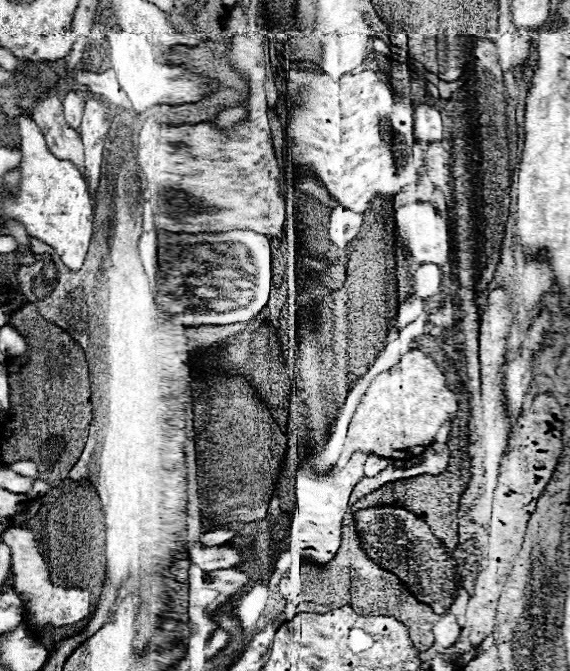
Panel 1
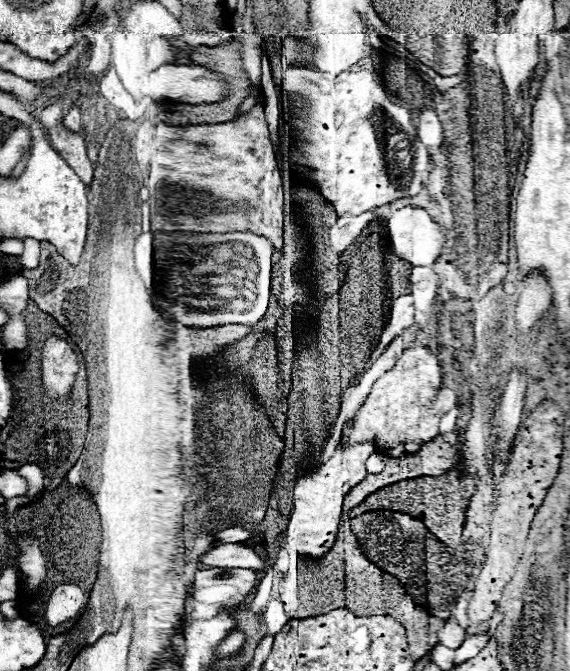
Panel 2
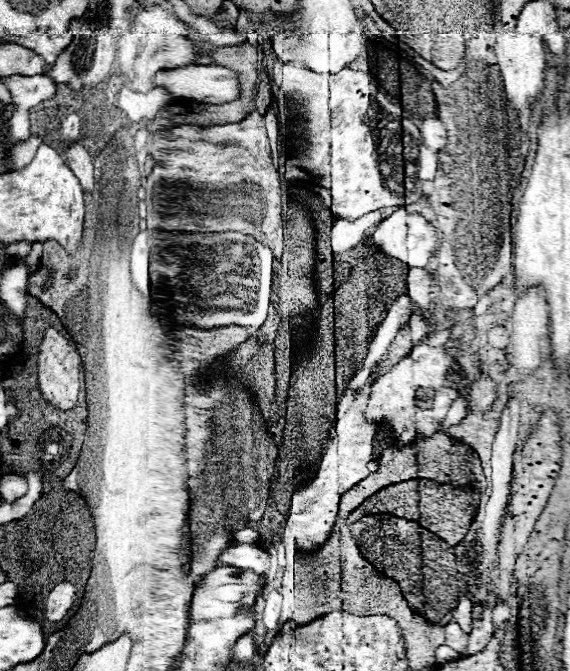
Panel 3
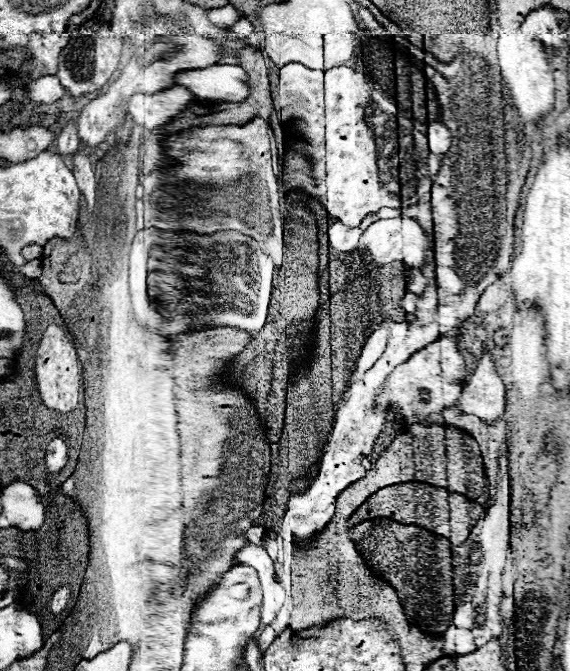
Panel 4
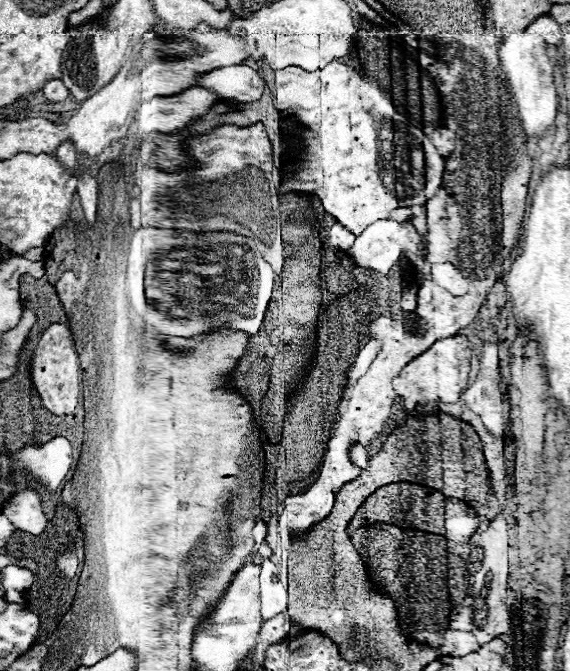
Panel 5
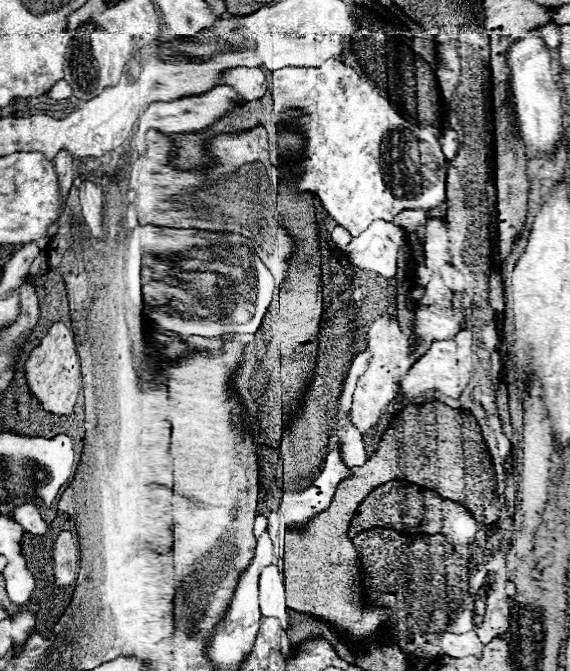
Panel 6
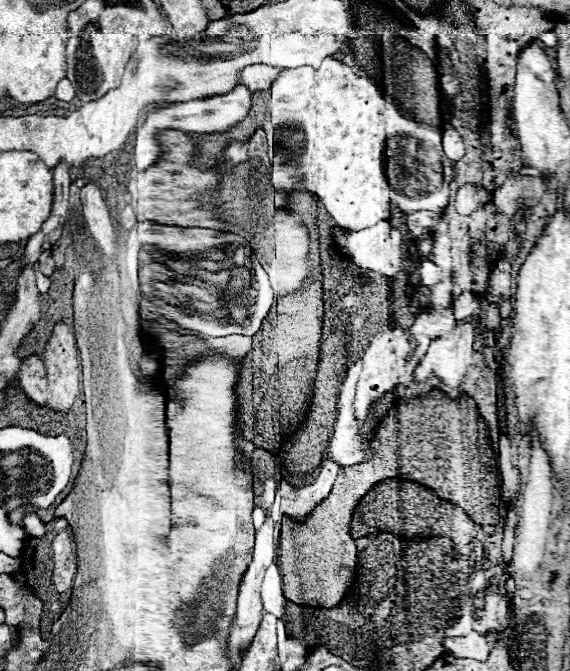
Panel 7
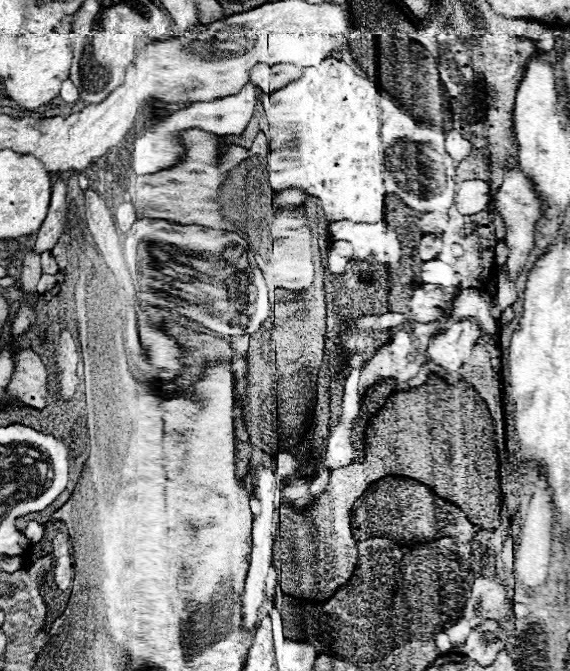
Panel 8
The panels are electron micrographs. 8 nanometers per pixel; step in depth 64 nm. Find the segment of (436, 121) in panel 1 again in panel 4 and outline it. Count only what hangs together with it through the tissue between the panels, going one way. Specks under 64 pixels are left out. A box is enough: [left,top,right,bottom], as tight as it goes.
[424,122,452,154]

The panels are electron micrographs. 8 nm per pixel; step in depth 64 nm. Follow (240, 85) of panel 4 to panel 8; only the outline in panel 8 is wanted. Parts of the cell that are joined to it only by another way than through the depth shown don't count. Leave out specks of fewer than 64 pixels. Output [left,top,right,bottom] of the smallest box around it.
[250,64,302,94]

